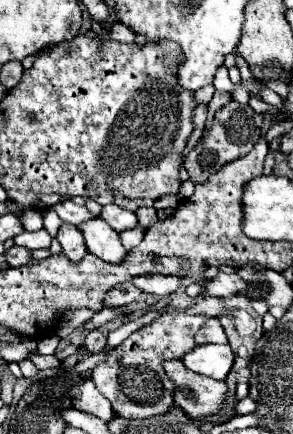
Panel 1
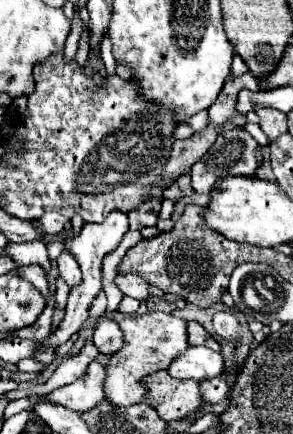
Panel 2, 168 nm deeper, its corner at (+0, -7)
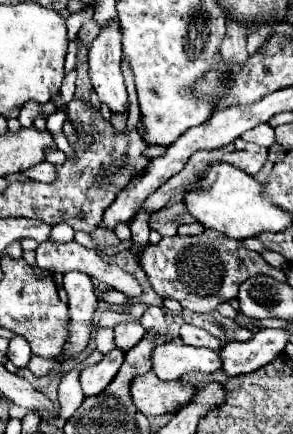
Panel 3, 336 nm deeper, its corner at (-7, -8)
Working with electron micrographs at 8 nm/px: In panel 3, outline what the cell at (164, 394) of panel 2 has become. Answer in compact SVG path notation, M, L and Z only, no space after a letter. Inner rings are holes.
M151 370L137 374L131 380L131 398L139 412L145 416L159 416L183 408L193 396L191 386L179 386L175 382L161 382Z

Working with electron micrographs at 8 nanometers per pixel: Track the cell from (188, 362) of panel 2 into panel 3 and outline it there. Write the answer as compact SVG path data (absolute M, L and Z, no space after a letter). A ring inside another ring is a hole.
M177 340L161 342L153 348L151 370L159 380L177 380L189 372L217 372L221 358L215 350L185 346Z

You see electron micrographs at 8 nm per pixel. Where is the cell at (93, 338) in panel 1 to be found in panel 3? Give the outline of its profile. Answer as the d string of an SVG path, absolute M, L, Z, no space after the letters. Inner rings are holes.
M121 322L115 326L115 346L125 352L131 350L143 336L145 330L141 322Z

